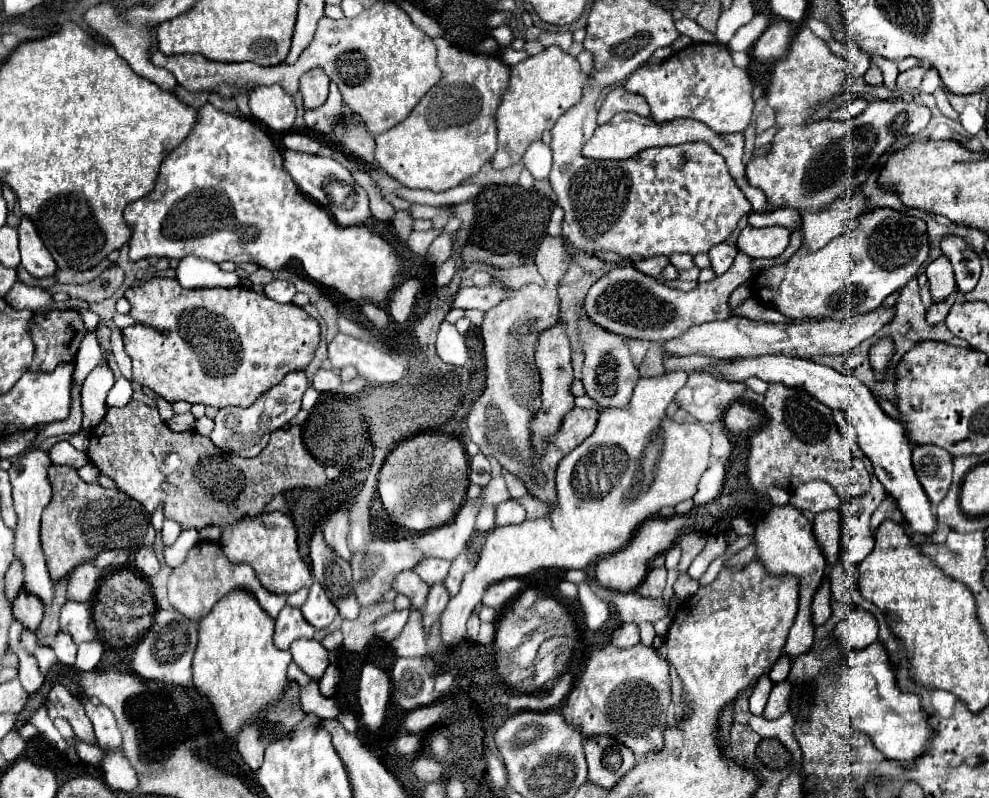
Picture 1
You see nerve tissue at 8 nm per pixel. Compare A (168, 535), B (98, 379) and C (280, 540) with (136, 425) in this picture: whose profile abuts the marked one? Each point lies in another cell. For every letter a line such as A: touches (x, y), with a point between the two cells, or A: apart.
A: touches (175, 521)
B: touches (101, 420)
C: touches (242, 520)

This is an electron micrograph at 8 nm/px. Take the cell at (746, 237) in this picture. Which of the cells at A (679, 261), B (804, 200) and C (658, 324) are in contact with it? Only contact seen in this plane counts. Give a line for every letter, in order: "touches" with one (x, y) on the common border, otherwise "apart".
A: apart
B: apart
C: touches (746, 253)

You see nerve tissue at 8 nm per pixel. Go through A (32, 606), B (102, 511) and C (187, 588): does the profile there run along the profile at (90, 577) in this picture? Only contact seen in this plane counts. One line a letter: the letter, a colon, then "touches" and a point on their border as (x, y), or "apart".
A: apart
B: touches (76, 567)
C: apart

